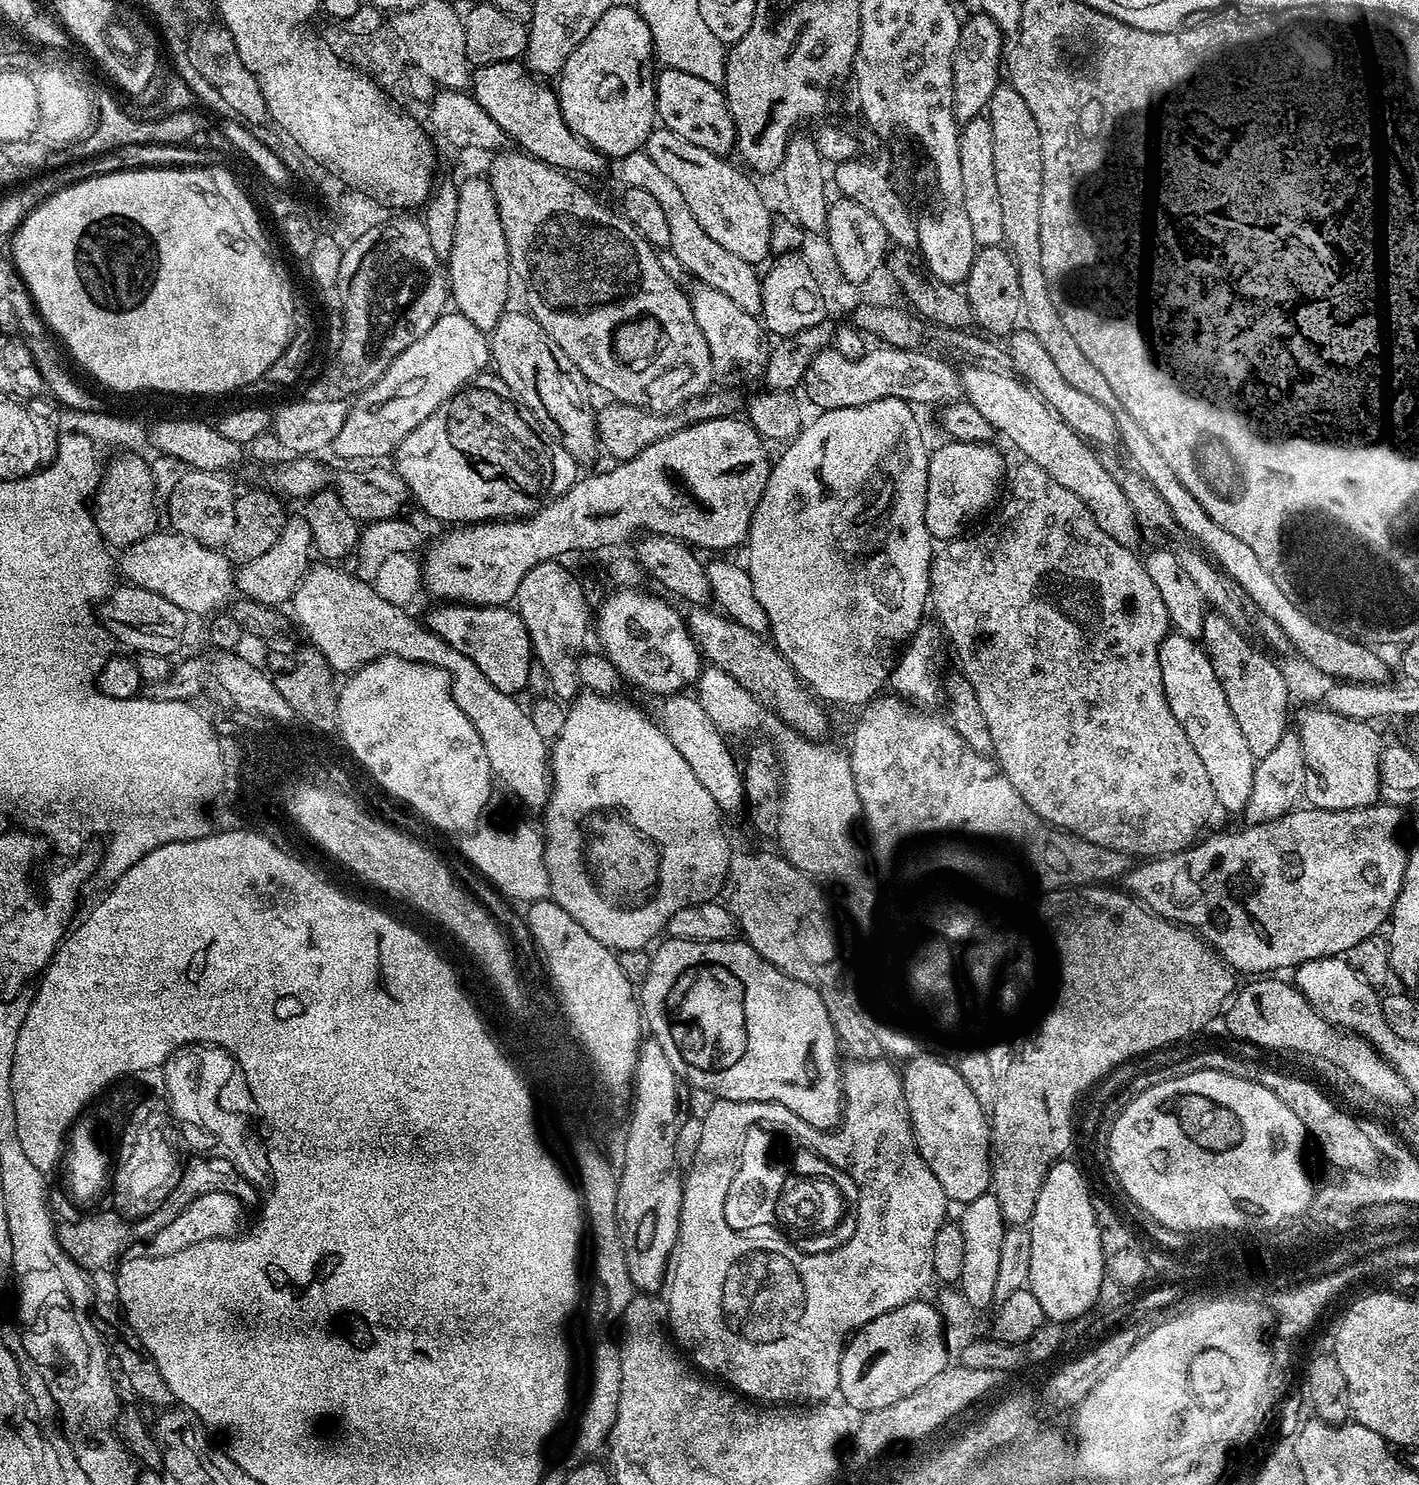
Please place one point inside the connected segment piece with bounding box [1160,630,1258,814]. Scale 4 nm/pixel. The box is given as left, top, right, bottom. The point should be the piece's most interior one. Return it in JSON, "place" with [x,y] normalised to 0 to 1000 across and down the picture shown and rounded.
{"place":[839,461]}

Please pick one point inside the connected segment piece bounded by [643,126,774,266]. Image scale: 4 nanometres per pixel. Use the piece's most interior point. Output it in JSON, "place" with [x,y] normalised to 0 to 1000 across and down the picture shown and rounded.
{"place":[513,139]}

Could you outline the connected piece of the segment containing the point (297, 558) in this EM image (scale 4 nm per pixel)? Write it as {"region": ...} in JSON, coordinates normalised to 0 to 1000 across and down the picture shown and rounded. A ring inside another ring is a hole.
{"region":[[[214,346],[204,347],[201,349],[200,356],[196,365],[193,365],[193,368],[190,368],[190,370],[187,370],[187,373],[184,373],[183,375],[168,380],[166,383],[166,399],[170,402],[180,406],[191,408],[202,407],[205,405],[206,401],[209,399],[211,390],[217,386],[218,378],[221,376],[219,374],[221,374],[221,370],[218,360],[218,352]]]}

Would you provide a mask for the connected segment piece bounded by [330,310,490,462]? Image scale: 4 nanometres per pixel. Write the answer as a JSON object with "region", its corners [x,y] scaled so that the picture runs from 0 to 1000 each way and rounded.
{"region":[[[321,209],[314,209],[313,212],[309,214],[309,217],[306,217],[306,220],[303,220],[303,222],[300,222],[300,225],[295,228],[295,230],[286,233],[286,236],[283,236],[283,238],[280,238],[280,241],[275,244],[272,252],[269,252],[266,257],[256,262],[253,265],[254,267],[247,270],[244,284],[241,284],[238,295],[235,295],[233,300],[233,304],[237,304],[242,310],[254,310],[251,311],[268,311],[270,310],[268,310],[270,307],[276,308],[280,300],[286,295],[286,292],[289,292],[289,290],[300,284],[300,281],[303,281],[303,279],[306,279],[306,276],[309,276],[309,273],[311,273],[311,271],[317,269],[321,264],[332,259],[345,245],[345,227],[338,224],[337,220],[334,220],[334,217],[331,217],[331,214],[328,214],[326,211]]]}

